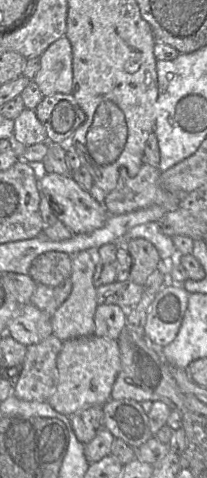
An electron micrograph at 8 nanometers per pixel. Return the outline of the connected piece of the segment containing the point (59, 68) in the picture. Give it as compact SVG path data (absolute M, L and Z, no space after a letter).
M65 35L41 54L40 69L32 80L43 96L56 93L72 94L72 47Z

